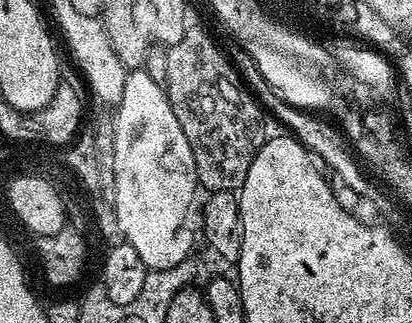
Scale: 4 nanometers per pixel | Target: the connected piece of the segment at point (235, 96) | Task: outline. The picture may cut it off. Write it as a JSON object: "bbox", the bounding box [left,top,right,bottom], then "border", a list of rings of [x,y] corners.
{"bbox":[165,27,268,193],"border":[[[187,27],[180,42],[166,49],[168,80],[165,88],[172,113],[180,122],[195,155],[198,182],[207,193],[234,192],[248,178],[252,158],[266,145],[268,131],[262,121],[264,109],[245,88],[243,77],[230,65],[218,44],[202,28]]]}

